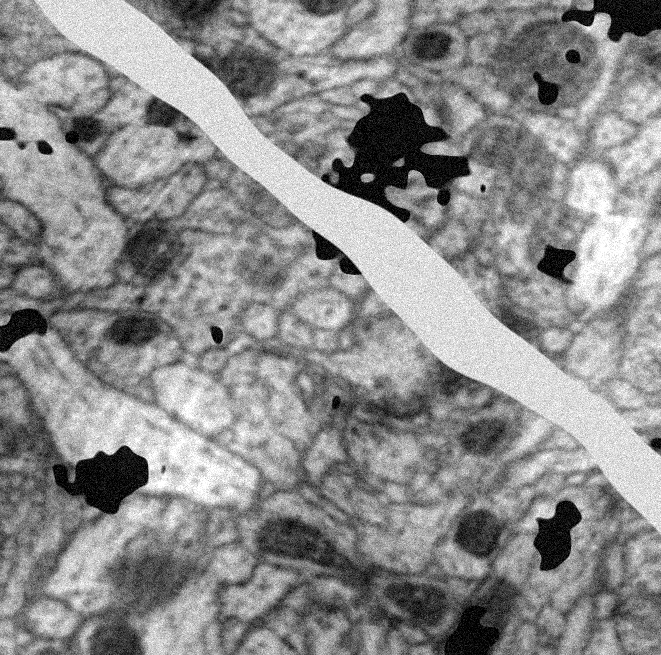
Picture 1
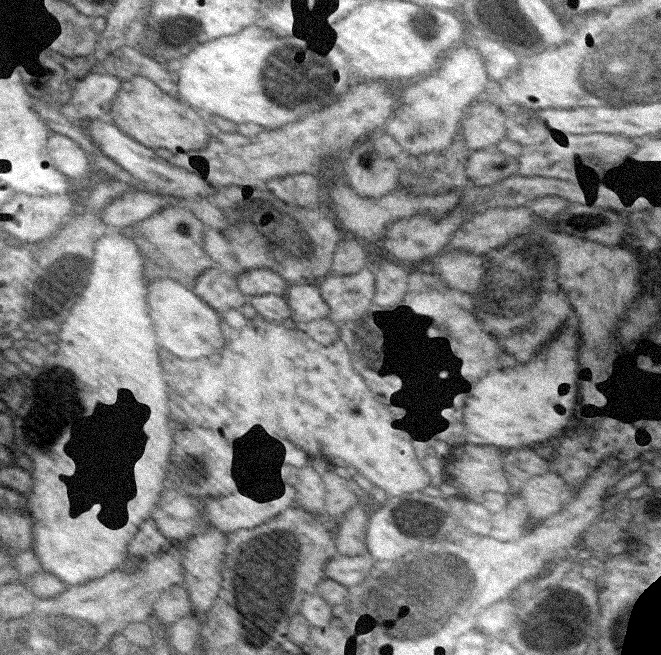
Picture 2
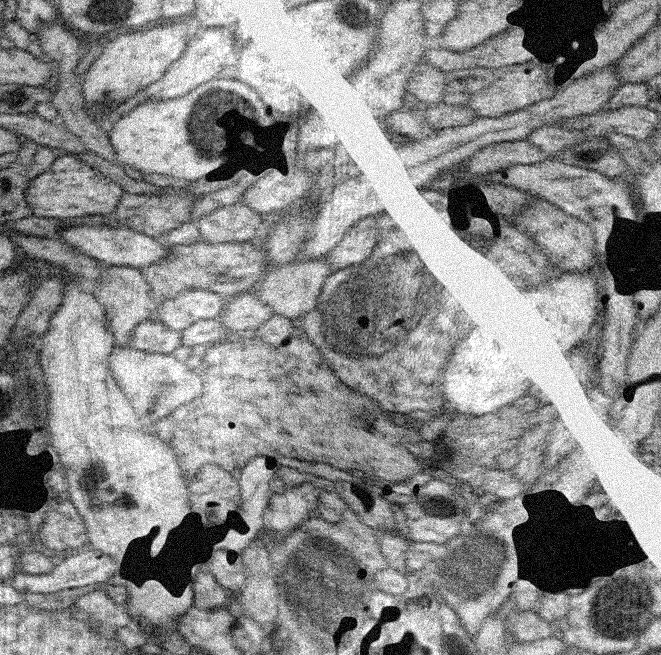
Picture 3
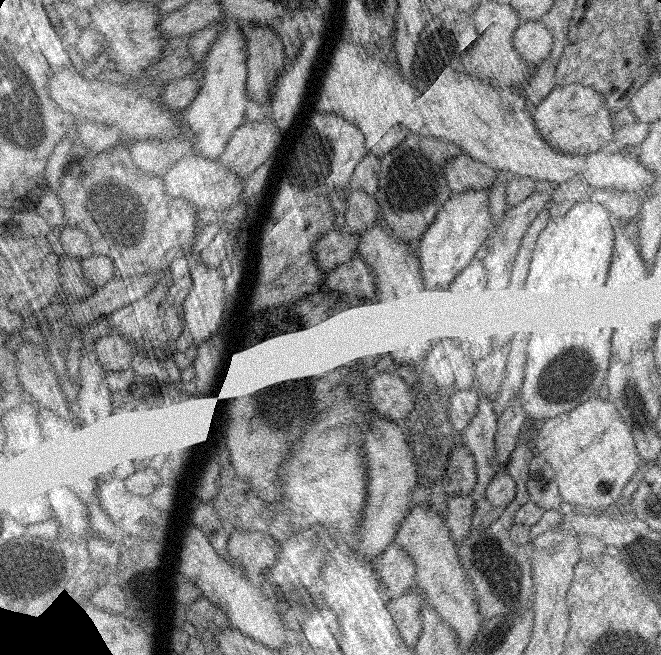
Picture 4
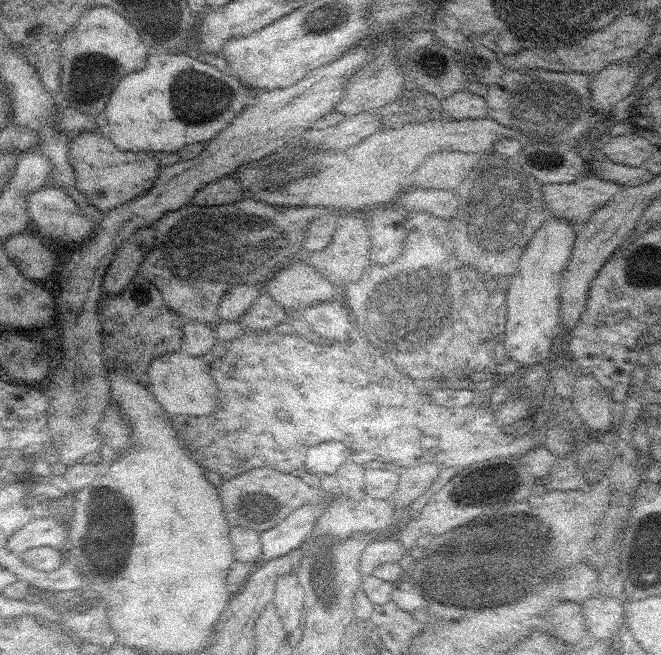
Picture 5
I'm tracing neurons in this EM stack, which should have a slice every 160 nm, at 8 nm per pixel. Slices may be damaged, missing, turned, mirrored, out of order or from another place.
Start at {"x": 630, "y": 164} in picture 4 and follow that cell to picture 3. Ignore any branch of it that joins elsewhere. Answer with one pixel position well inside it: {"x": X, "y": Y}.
{"x": 128, "y": 489}

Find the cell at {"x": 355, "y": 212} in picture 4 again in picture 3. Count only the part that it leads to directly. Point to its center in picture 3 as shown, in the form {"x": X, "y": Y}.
{"x": 245, "y": 313}

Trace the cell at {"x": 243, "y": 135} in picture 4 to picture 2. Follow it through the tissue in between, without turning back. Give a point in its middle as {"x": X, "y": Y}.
{"x": 205, "y": 464}

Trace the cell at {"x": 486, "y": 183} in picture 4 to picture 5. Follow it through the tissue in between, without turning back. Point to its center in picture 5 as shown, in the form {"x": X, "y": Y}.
{"x": 133, "y": 329}

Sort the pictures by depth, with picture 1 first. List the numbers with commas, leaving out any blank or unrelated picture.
1, 5, 2, 3, 4

